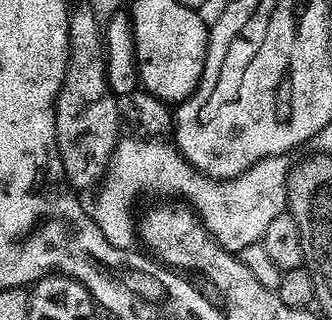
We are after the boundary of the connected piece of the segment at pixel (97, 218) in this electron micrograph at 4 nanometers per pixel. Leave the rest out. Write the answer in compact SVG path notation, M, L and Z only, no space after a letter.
M122 136L114 146L107 172L99 181L101 190L98 191L93 205L91 204L93 221L97 224L99 231L103 233L106 240L110 241L117 249L134 248L135 219L133 223L133 204L144 193L150 193L153 197L167 197L163 199L180 199L196 214L206 232L228 253L238 253L243 247L260 241L263 231L266 230L267 223L271 219L275 219L275 215L279 215L286 208L285 179L287 164L285 165L286 158L284 156L264 157L256 161L249 169L244 169L242 173L236 173L234 177L218 179L200 173L197 166L192 165L181 154L176 144L164 145L166 142L161 139L138 139L136 136L133 137Z

